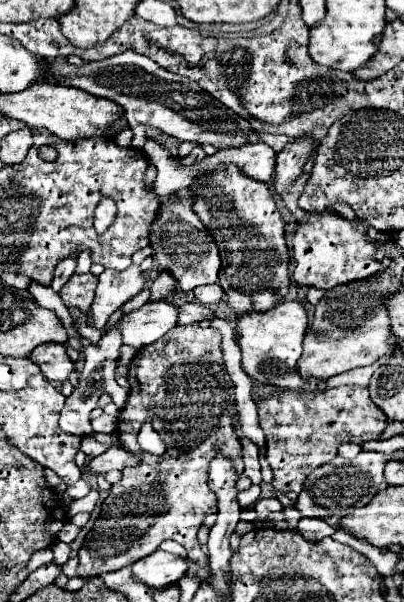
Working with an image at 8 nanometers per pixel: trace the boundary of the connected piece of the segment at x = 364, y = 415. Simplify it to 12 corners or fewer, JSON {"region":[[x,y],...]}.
{"region":[[357,385],[257,397],[277,491],[301,493],[339,445],[381,439]]}

